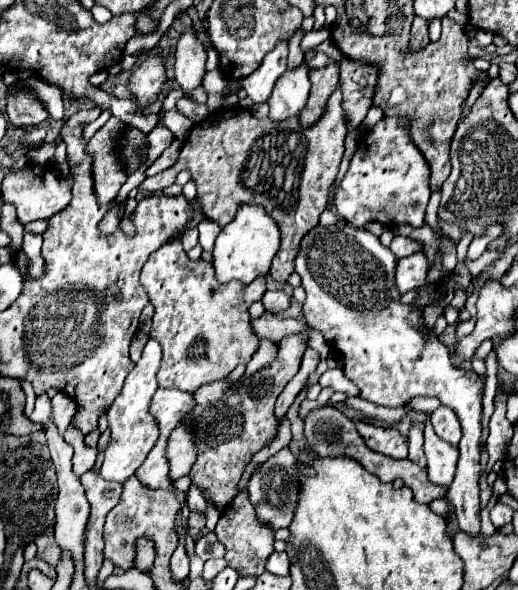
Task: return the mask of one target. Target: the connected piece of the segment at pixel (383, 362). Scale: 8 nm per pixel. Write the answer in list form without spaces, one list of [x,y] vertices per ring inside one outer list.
[[[317,226],[301,242],[301,252],[295,260],[295,272],[303,280],[307,300],[303,304],[305,322],[311,328],[323,332],[327,344],[343,364],[345,376],[359,388],[359,396],[385,408],[399,408],[417,396],[437,396],[443,406],[451,408],[463,428],[459,442],[459,464],[457,474],[447,490],[447,502],[457,516],[459,528],[471,536],[479,534],[479,442],[481,442],[481,390],[483,380],[473,370],[463,370],[451,362],[449,348],[423,326],[423,308],[413,304],[401,304],[401,292],[395,284],[397,258],[385,248],[379,238],[365,228],[345,226]]]

